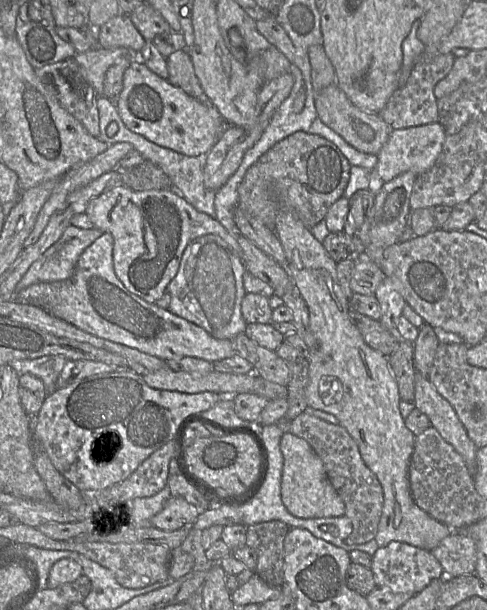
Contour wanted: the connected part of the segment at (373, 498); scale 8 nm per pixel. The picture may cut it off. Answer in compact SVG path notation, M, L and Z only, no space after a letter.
M305 412L290 421L284 417L277 424L283 432L304 439L321 459L331 485L345 504L344 516L352 523L353 530L346 543L365 544L374 539L382 515L383 489L375 474L363 462L358 446L347 430Z

